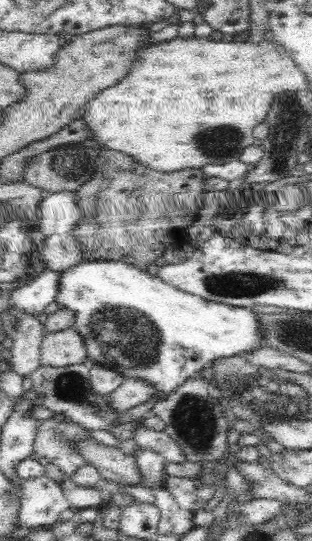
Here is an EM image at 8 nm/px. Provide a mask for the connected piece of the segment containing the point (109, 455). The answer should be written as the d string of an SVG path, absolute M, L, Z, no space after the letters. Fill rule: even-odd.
M93 438L77 443L77 454L89 461L103 480L121 484L122 486L141 485L141 476L133 456L122 453L122 448L101 445Z

